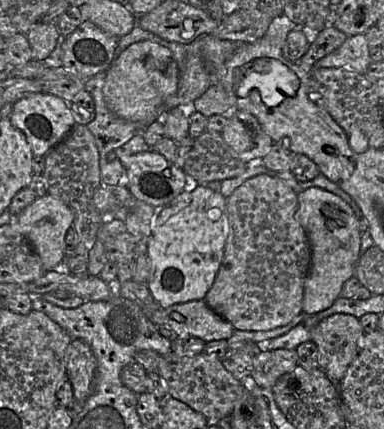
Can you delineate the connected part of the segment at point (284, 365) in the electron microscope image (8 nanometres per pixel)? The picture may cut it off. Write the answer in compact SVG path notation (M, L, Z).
M296 350L261 351L254 358L252 383L261 388L272 389L282 375L296 368L297 363Z

